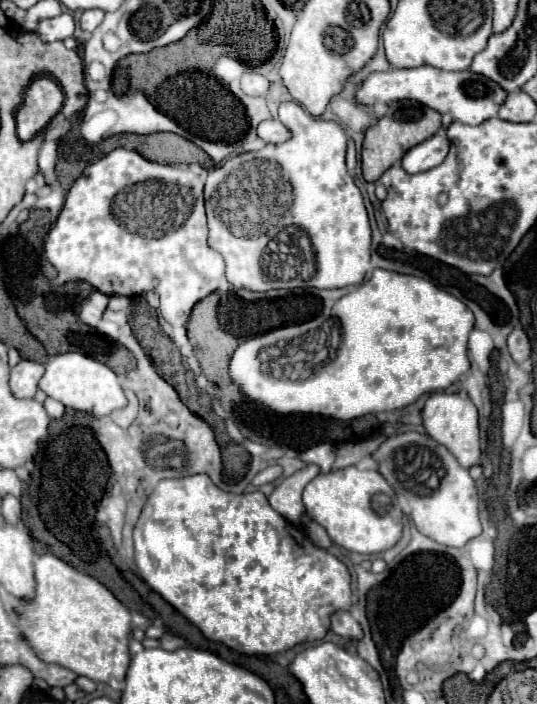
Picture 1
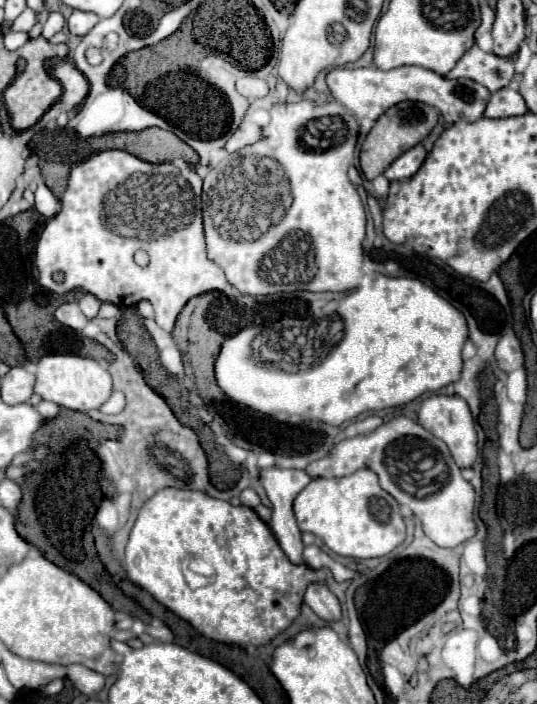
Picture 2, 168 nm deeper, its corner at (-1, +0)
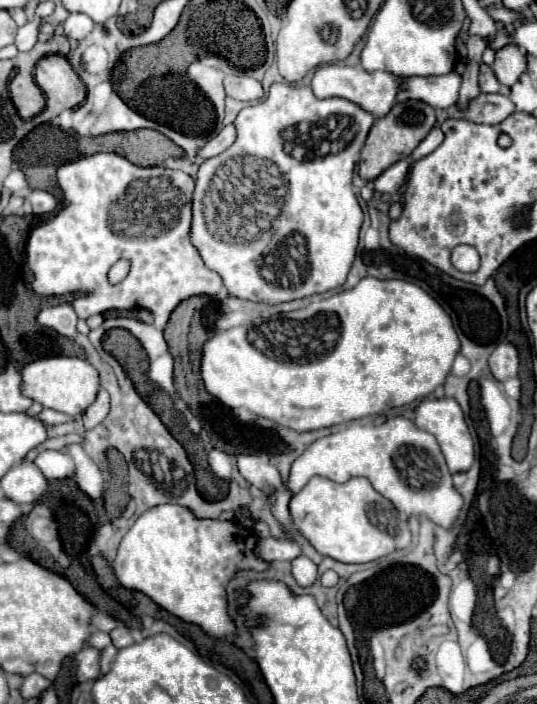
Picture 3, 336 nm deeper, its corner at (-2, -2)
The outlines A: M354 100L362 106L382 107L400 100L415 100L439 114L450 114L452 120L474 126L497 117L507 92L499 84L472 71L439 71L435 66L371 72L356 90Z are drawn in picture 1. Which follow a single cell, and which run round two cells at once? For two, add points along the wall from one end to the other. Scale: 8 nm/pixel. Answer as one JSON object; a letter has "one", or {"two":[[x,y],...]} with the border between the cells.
{"A":"one"}

